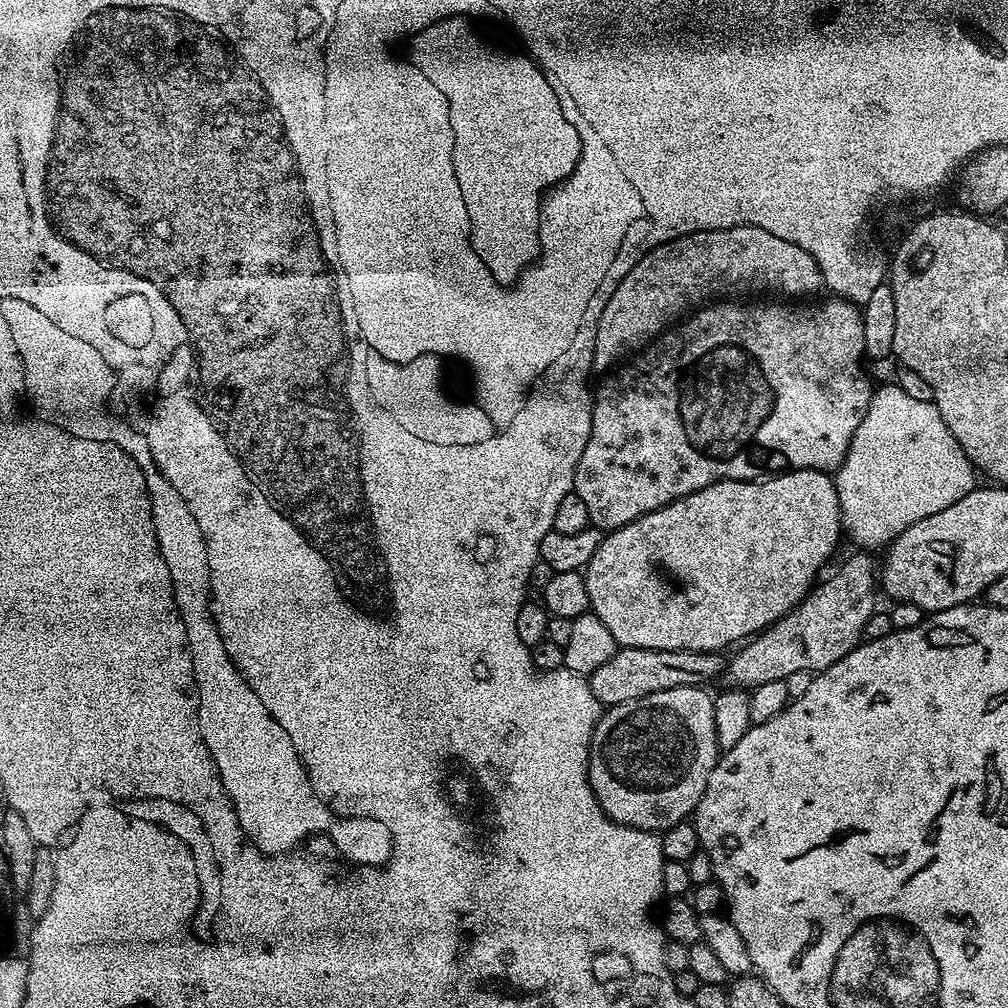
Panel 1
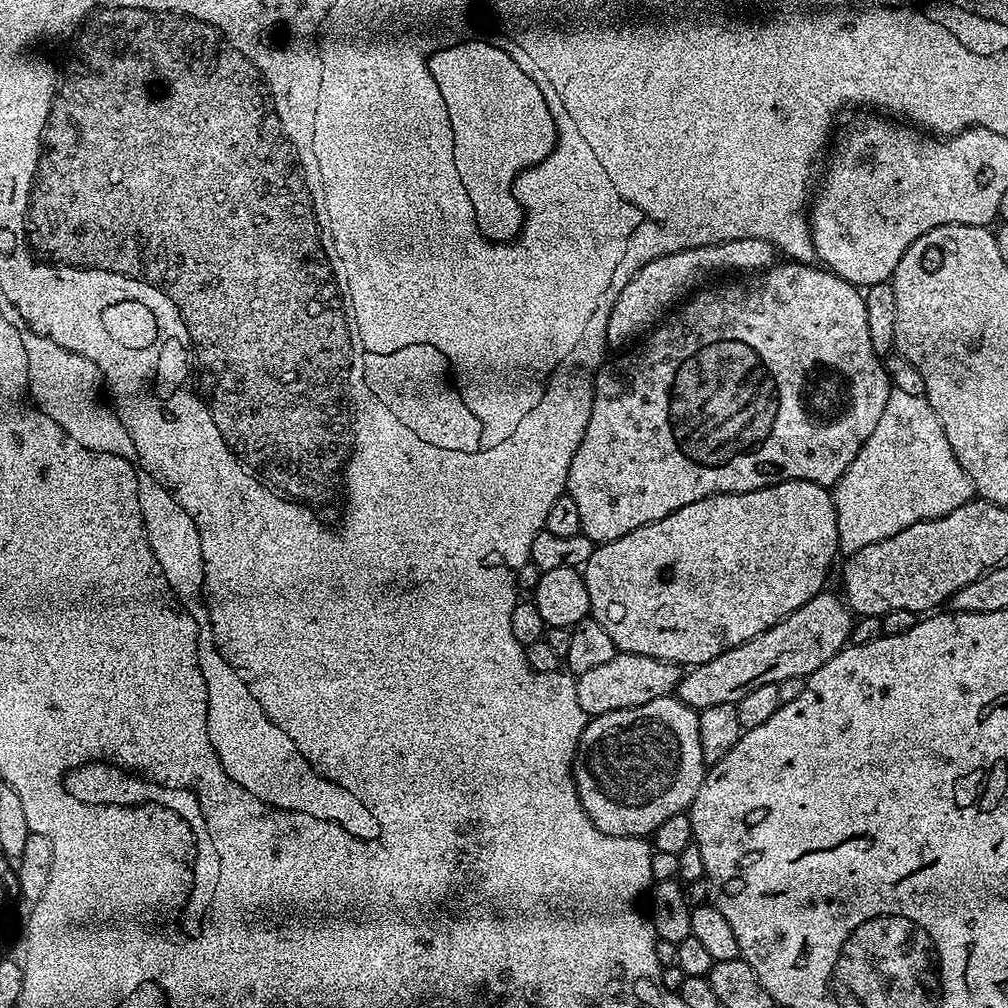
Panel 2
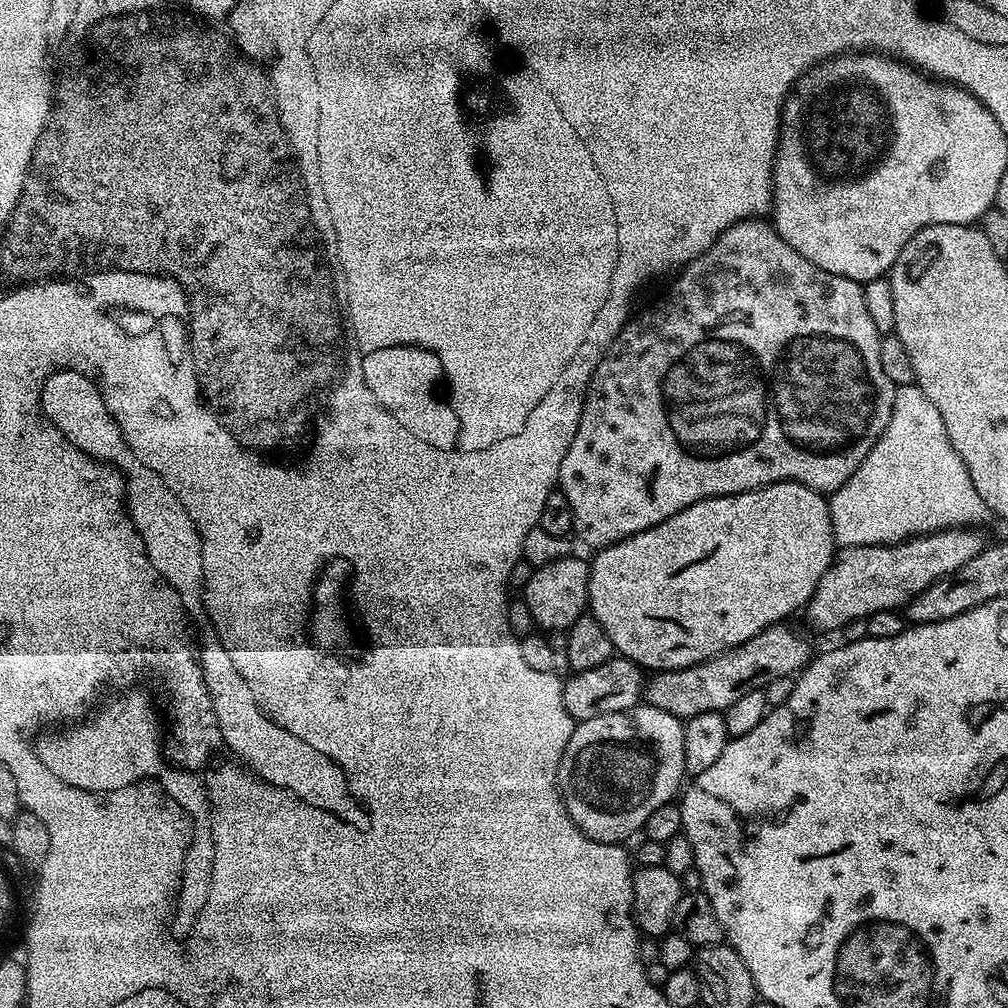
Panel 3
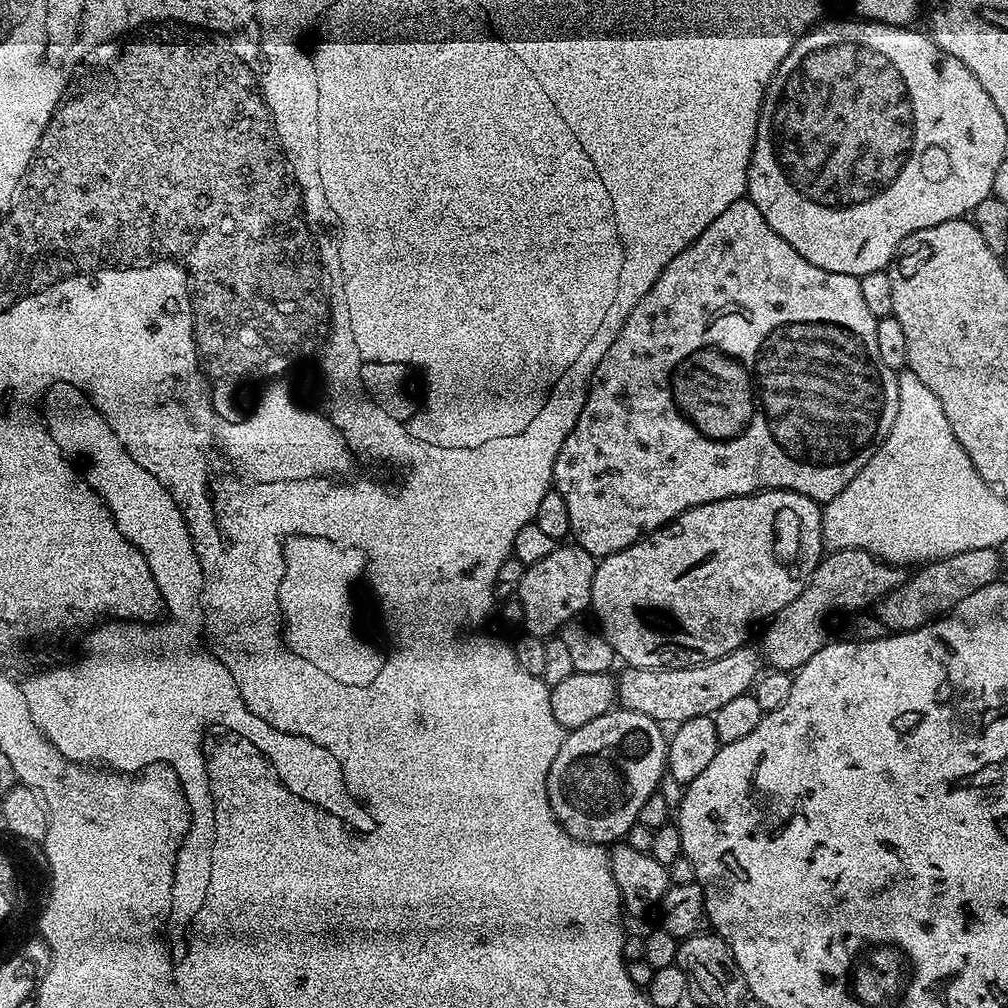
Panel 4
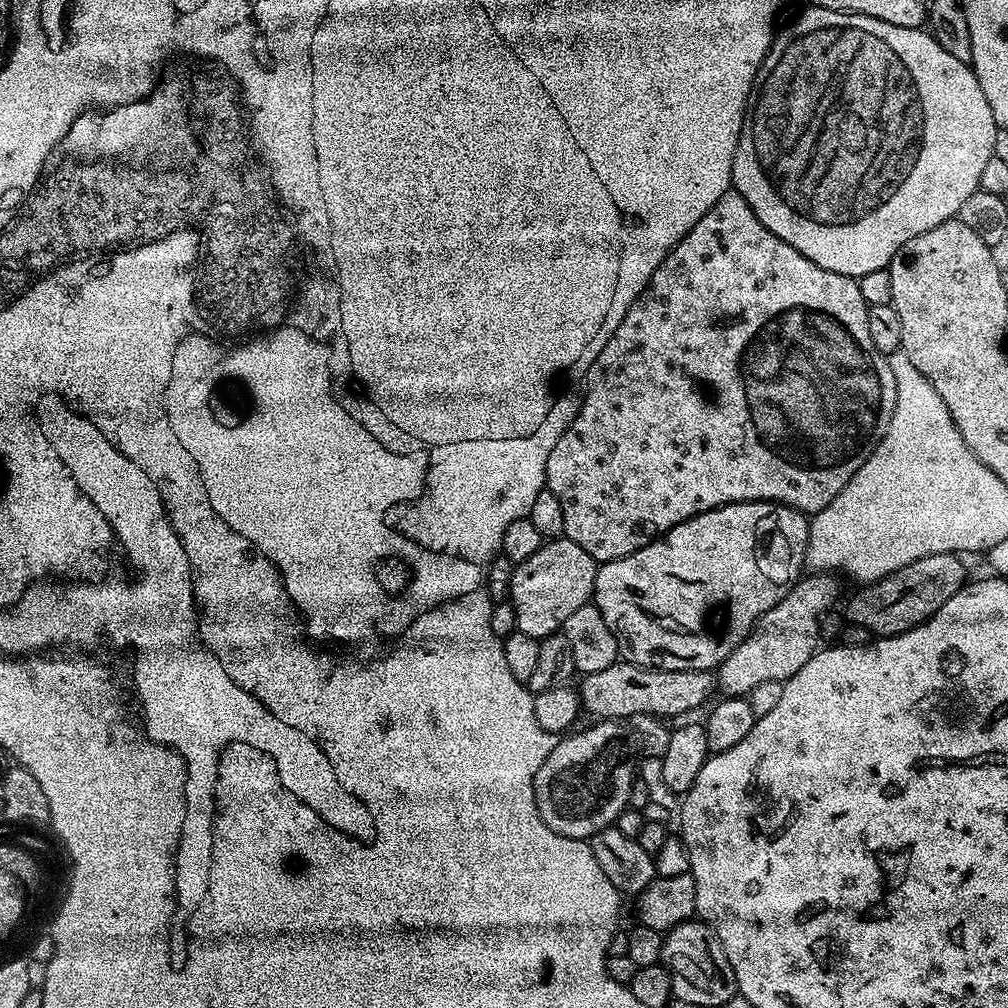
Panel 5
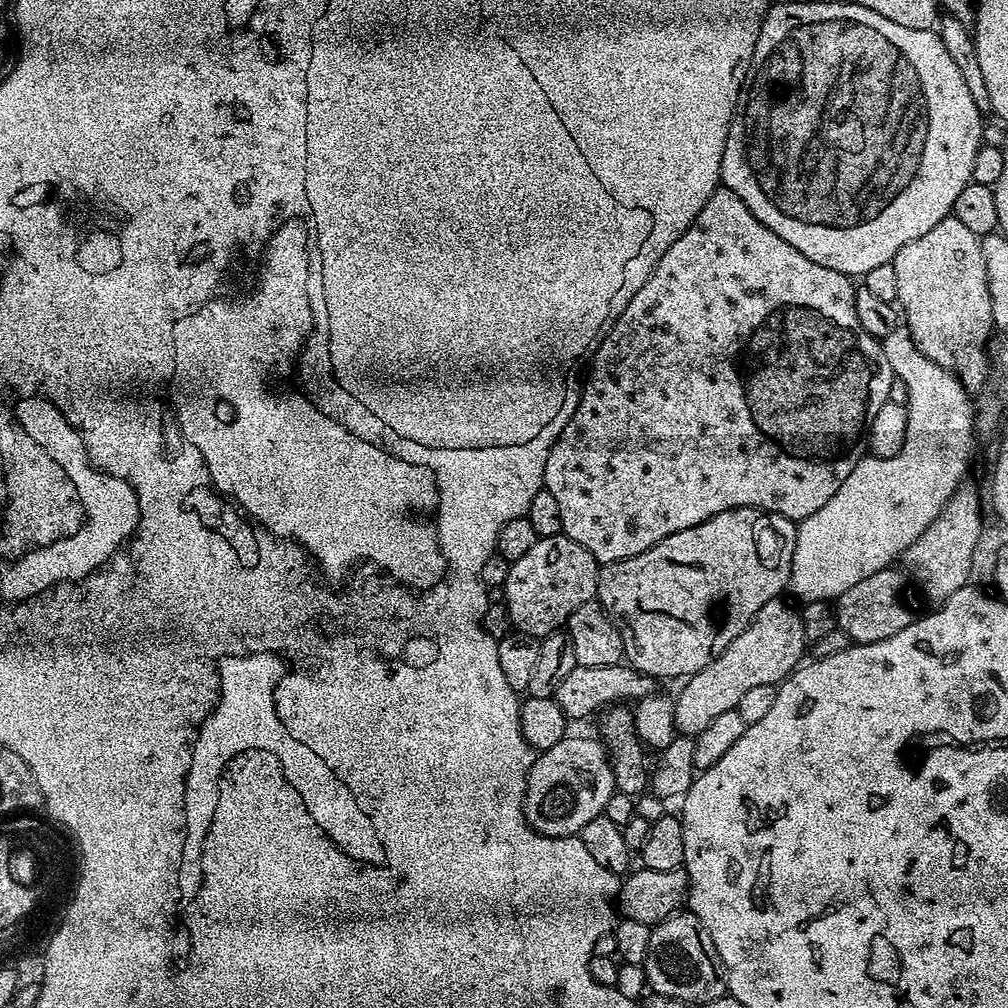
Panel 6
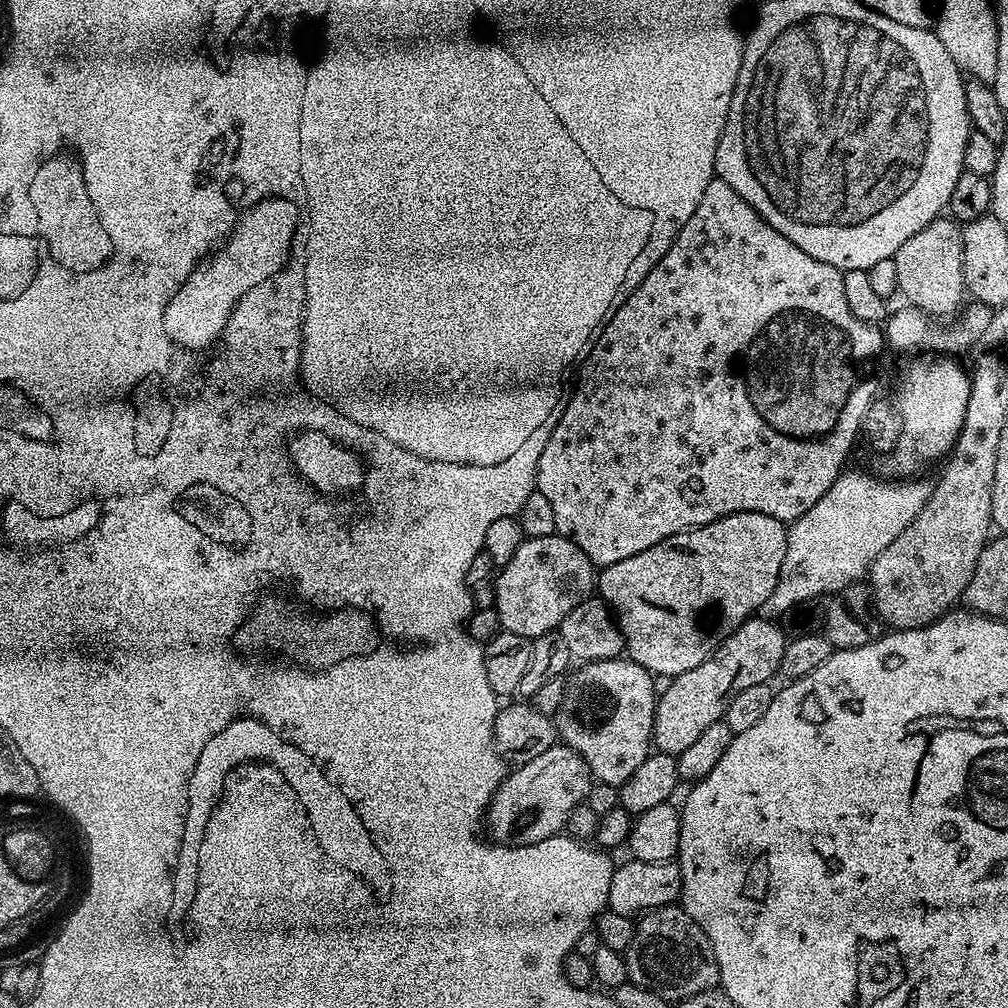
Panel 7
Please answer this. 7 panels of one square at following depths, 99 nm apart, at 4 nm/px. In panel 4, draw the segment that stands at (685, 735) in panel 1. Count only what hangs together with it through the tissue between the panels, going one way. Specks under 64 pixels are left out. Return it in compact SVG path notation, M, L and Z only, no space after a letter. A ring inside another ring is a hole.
M617 707L615 710L594 718L594 722L586 722L586 726L571 729L562 742L562 750L558 750L558 758L554 758L554 766L550 766L550 774L546 780L546 790L550 798L550 810L554 810L554 818L575 838L587 844L612 846L627 837L630 826L638 823L642 805L661 787L660 779L665 779L668 766L668 736L659 720L646 718L646 714L631 712L628 708Z

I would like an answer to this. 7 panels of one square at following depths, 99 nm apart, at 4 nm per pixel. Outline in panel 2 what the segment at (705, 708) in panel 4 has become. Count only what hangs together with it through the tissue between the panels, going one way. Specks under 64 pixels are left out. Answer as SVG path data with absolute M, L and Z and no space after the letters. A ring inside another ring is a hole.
M831 590L819 592L810 602L798 606L784 620L753 640L742 642L710 662L691 665L681 675L675 690L676 699L697 710L706 706L736 704L758 686L781 684L786 678L808 677L853 639L854 613L839 595ZM852 636L852 637L851 637Z

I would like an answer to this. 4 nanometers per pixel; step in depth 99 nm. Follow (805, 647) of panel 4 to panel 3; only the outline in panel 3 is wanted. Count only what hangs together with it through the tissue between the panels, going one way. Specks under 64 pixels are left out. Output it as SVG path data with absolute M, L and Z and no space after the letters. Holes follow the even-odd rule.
M975 527L943 528L940 532L928 532L925 536L914 536L899 544L867 544L866 546L844 546L832 558L832 565L822 574L814 594L808 599L808 620L820 632L832 632L856 619L865 619L878 610L900 610L909 604L922 590L944 576L954 574L970 558L974 558L986 547L986 540L979 536Z

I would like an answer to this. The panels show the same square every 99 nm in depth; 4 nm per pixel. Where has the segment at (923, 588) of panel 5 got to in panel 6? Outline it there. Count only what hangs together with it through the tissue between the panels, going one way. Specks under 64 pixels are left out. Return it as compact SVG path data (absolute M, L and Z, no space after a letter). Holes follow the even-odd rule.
M896 566L883 568L878 570L878 574L870 574L870 578L862 578L862 582L850 586L850 590L835 601L836 627L841 628L853 644L873 644L894 638L898 630L906 630L906 626L912 624L914 613L904 601L903 574L905 576Z

